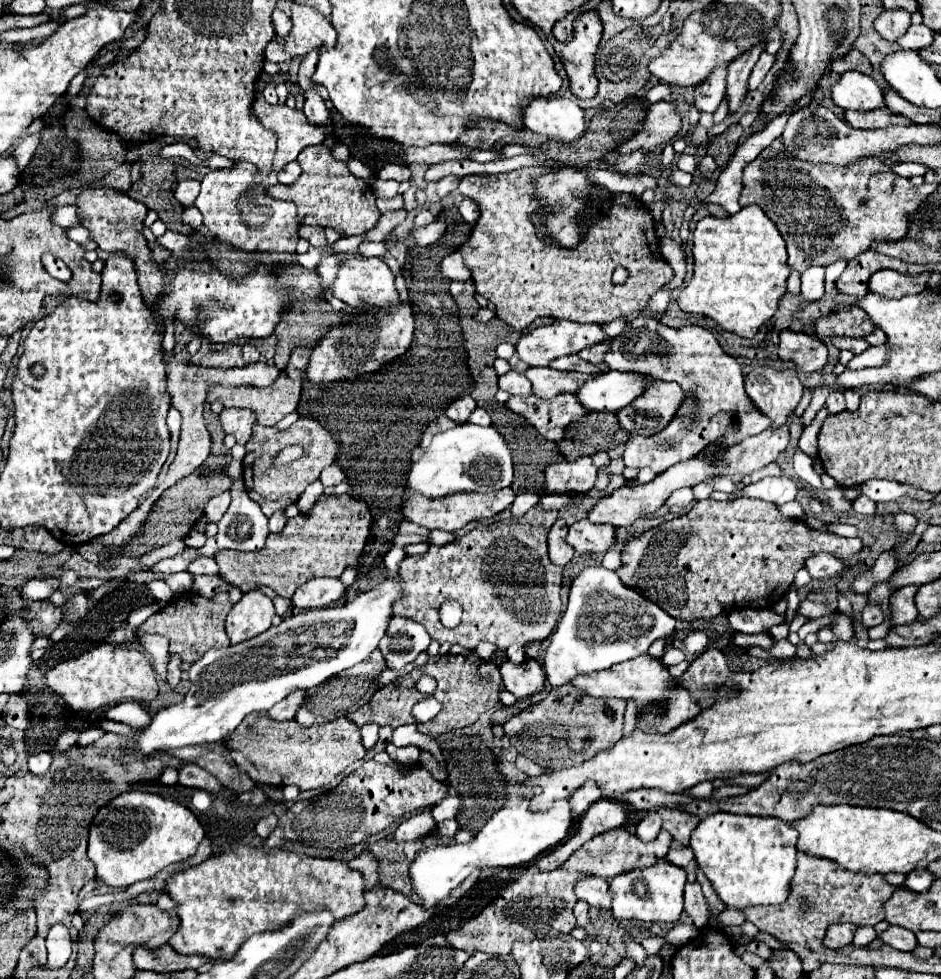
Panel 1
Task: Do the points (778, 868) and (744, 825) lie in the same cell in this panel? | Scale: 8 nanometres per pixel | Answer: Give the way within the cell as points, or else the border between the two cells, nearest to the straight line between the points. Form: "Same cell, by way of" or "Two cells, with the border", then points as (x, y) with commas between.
Same cell, by way of (761, 846)

